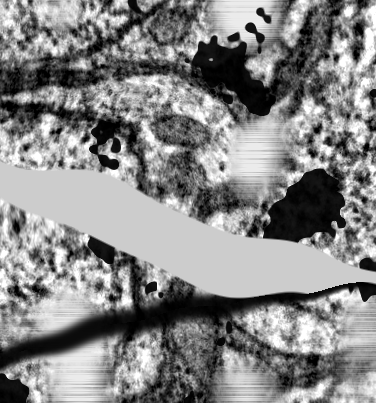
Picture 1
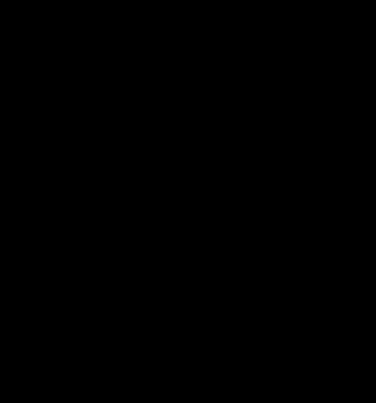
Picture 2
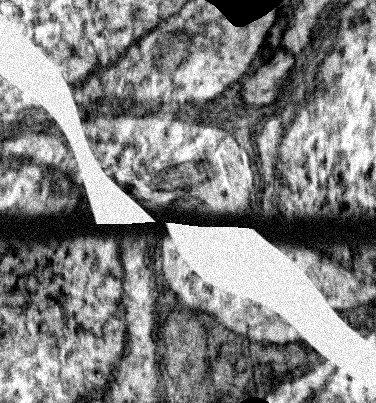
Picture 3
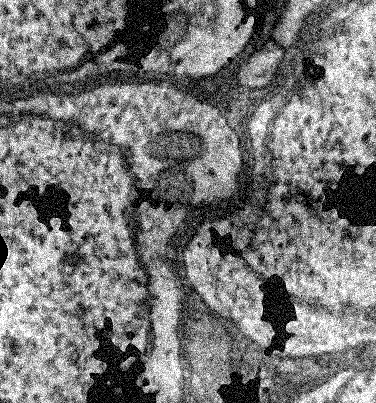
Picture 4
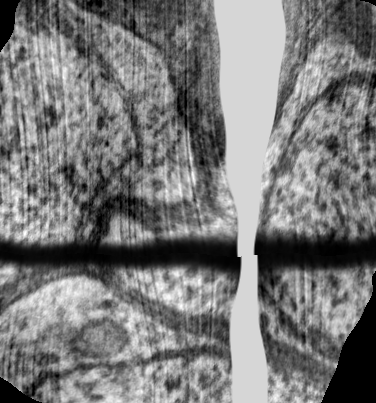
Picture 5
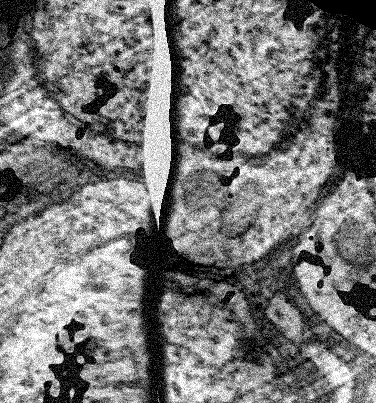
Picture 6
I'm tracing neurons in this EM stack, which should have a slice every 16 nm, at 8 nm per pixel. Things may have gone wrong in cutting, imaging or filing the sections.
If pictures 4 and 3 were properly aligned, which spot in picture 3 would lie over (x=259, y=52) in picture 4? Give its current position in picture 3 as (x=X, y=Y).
(x=267, y=66)

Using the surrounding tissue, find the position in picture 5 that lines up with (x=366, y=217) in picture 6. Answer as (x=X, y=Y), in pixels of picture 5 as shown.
(x=127, y=353)

